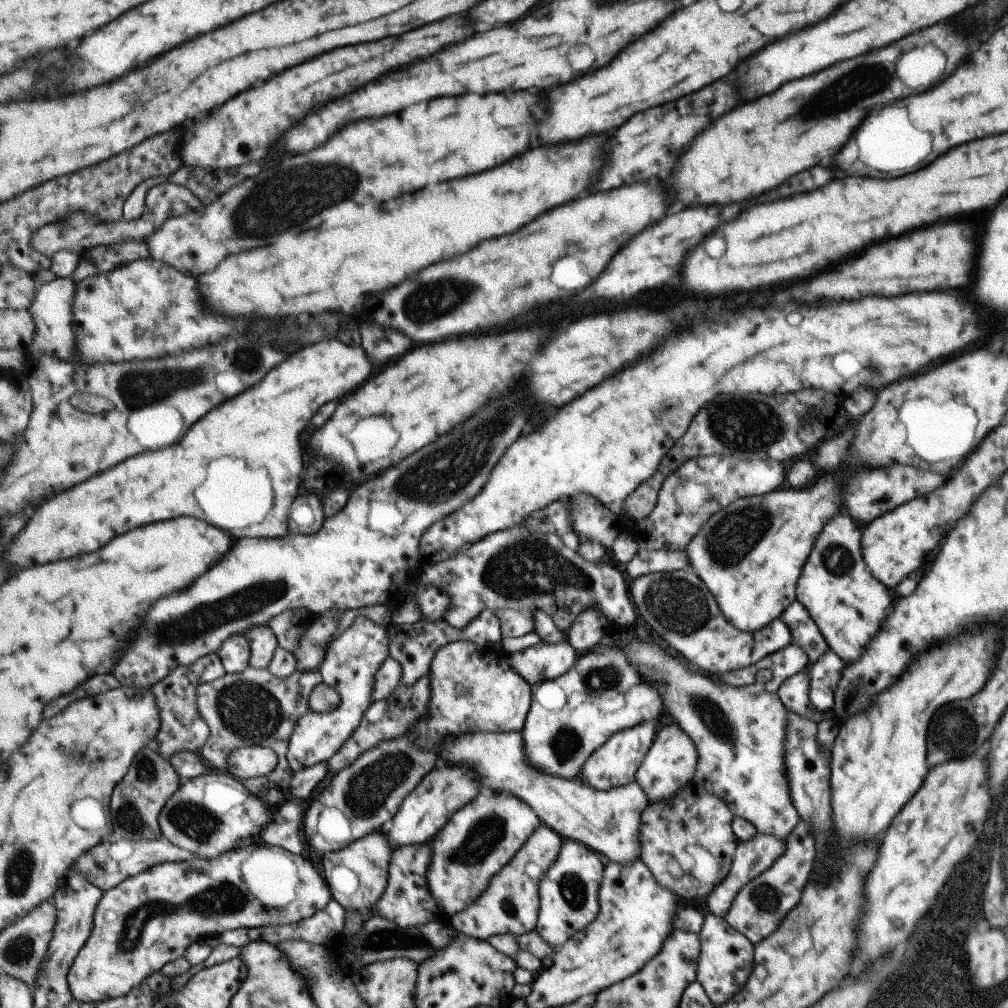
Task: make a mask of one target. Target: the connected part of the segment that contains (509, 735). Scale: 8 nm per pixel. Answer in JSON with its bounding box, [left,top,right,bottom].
[443,732,651,864]

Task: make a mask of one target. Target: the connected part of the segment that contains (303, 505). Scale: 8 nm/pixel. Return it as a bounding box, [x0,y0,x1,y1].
[289,490,326,534]

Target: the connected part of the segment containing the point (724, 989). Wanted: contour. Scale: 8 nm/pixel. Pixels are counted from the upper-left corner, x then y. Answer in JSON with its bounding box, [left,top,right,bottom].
[698,912,753,1007]

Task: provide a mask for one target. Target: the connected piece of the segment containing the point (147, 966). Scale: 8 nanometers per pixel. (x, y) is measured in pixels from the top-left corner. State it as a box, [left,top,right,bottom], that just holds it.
[68,845,332,1003]

